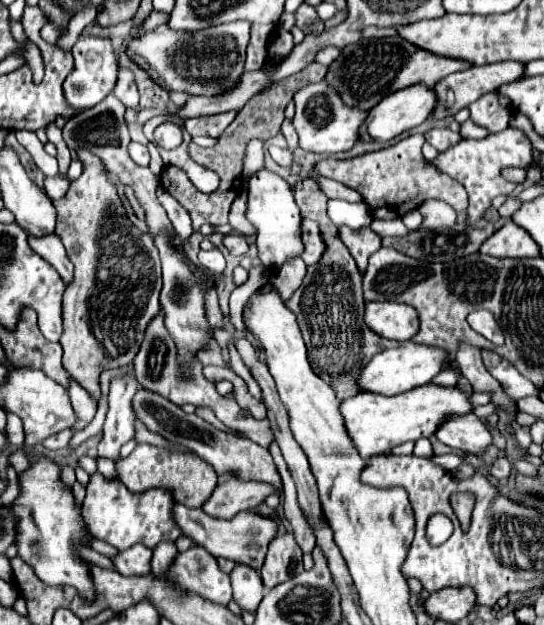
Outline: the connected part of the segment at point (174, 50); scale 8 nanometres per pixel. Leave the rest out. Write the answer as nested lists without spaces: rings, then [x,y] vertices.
[[[232,21],[200,29],[196,33],[176,33],[168,25],[134,37],[126,45],[126,55],[148,73],[148,77],[162,89],[182,91],[188,95],[216,97],[224,89],[232,89],[244,73],[246,45],[250,39],[248,21]]]

